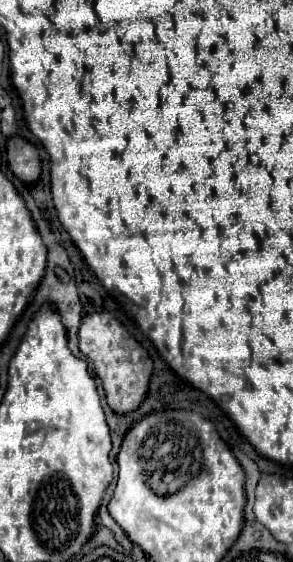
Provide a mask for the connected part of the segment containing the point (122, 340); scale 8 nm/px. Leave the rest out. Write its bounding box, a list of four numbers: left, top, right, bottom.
[78,312,152,414]

